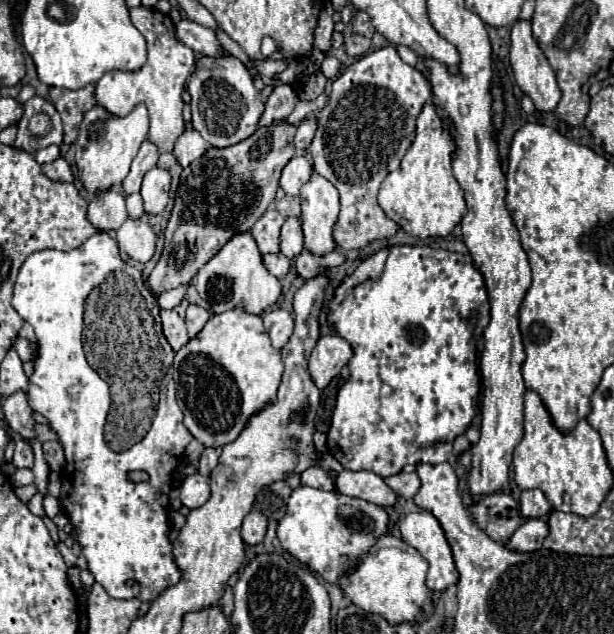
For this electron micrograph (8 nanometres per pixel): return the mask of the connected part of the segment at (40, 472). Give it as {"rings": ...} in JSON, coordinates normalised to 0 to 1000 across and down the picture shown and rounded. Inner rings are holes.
{"rings":[[[47,694],[47,700],[54,703],[57,713],[57,735],[54,735],[54,748],[57,748],[57,767],[64,770],[64,776],[70,782],[77,782],[77,767],[80,767],[80,735],[70,722],[70,710],[67,710],[67,697],[60,694]]]}

